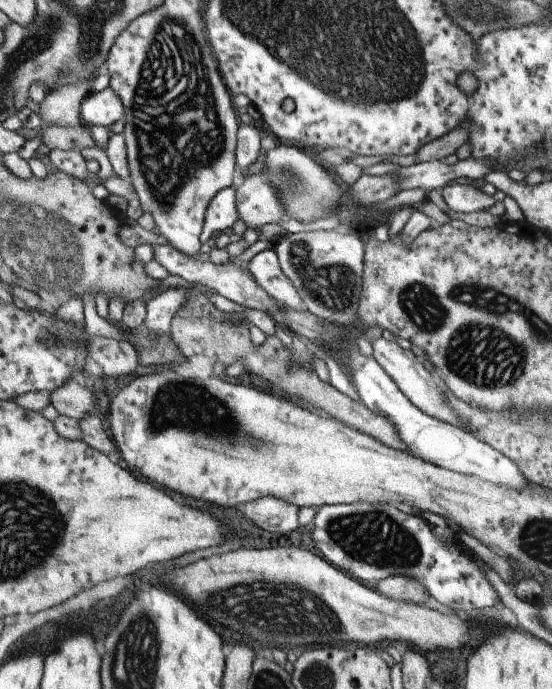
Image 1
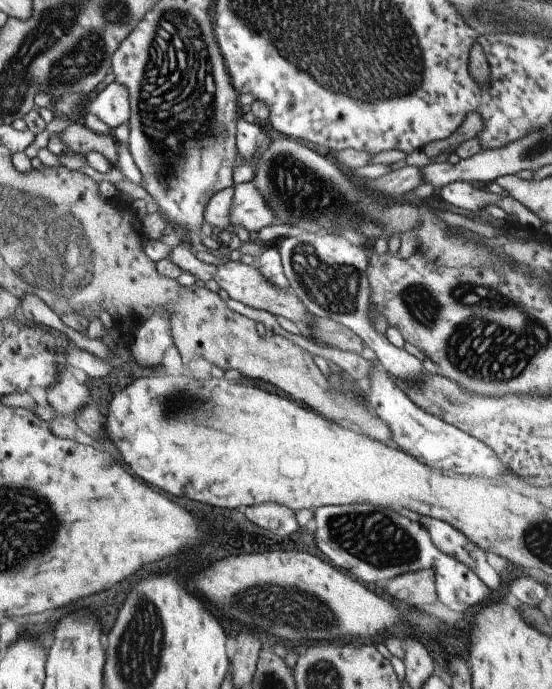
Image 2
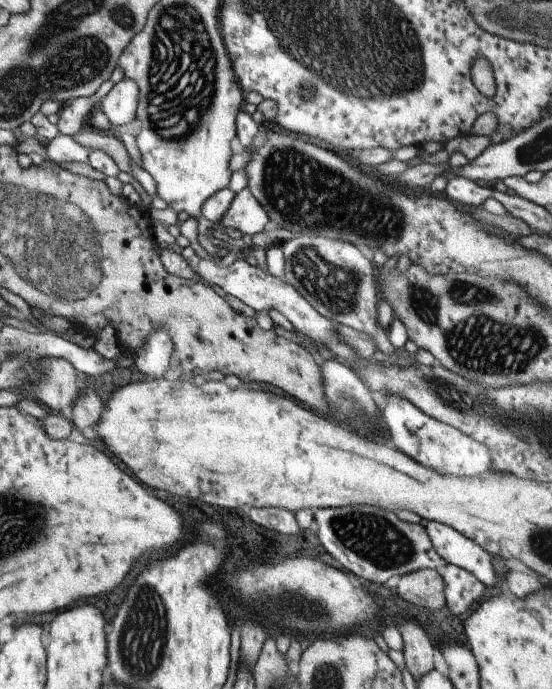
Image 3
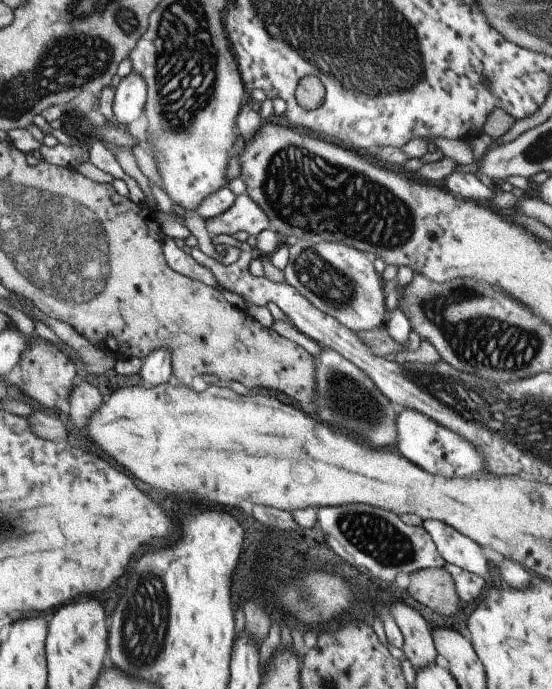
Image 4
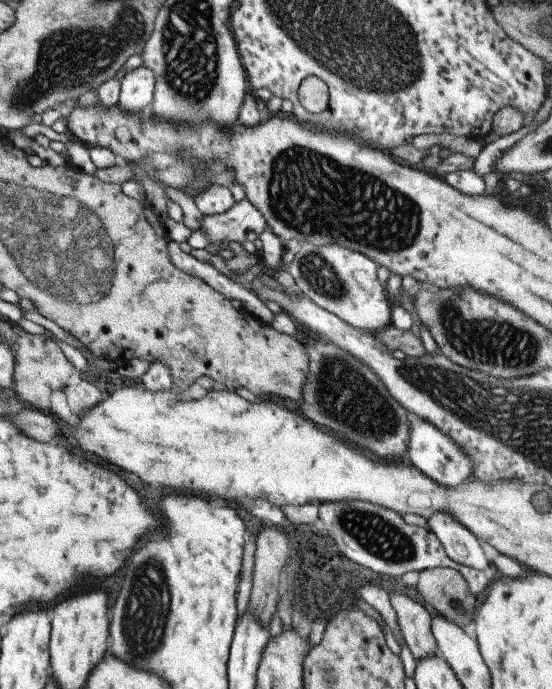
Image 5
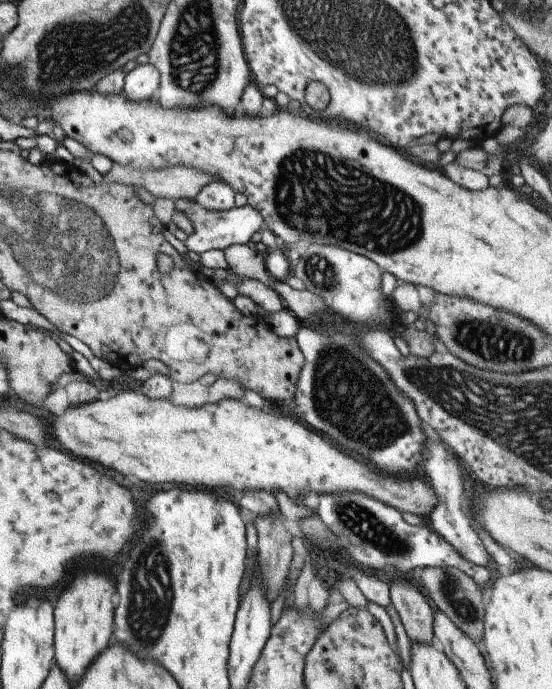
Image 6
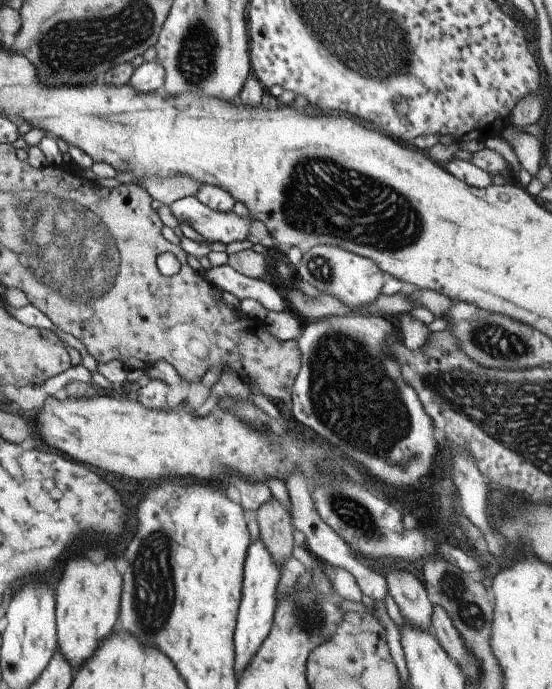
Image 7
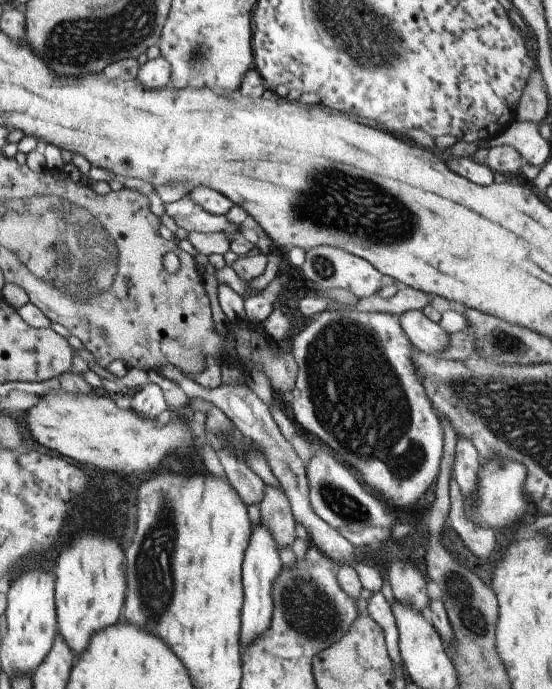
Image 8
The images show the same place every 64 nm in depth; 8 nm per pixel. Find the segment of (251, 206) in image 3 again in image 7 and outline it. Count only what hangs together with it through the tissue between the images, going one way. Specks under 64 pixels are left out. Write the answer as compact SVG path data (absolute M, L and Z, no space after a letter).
M195 196L184 197L183 199L177 200L170 205L170 212L172 216L181 225L182 222L187 223L191 226L202 238L200 240L190 240L186 237L181 239L180 246L192 256L197 259L202 258L202 256L207 256L210 250L210 242L222 242L222 244L230 244L230 242L236 242L236 240L246 240L248 238L248 232L250 232L250 224L255 221L252 215L248 216L238 216L233 211L222 212L215 211L208 208L205 204L202 204L198 198Z

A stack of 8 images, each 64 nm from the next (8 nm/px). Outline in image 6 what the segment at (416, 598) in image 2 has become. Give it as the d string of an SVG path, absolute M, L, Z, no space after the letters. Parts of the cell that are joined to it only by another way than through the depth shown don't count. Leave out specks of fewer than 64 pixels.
M424 567L419 581L424 586L422 590L436 604L436 608L442 610L479 649L482 649L486 605L482 598L480 586L468 574L454 567Z

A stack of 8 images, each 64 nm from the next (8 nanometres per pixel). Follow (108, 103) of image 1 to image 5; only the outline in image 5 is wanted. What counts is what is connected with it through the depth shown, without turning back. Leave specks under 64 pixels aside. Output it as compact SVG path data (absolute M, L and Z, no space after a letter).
M144 66L131 70L121 82L118 108L124 114L138 114L152 102L152 92L154 92L154 78L150 68Z

